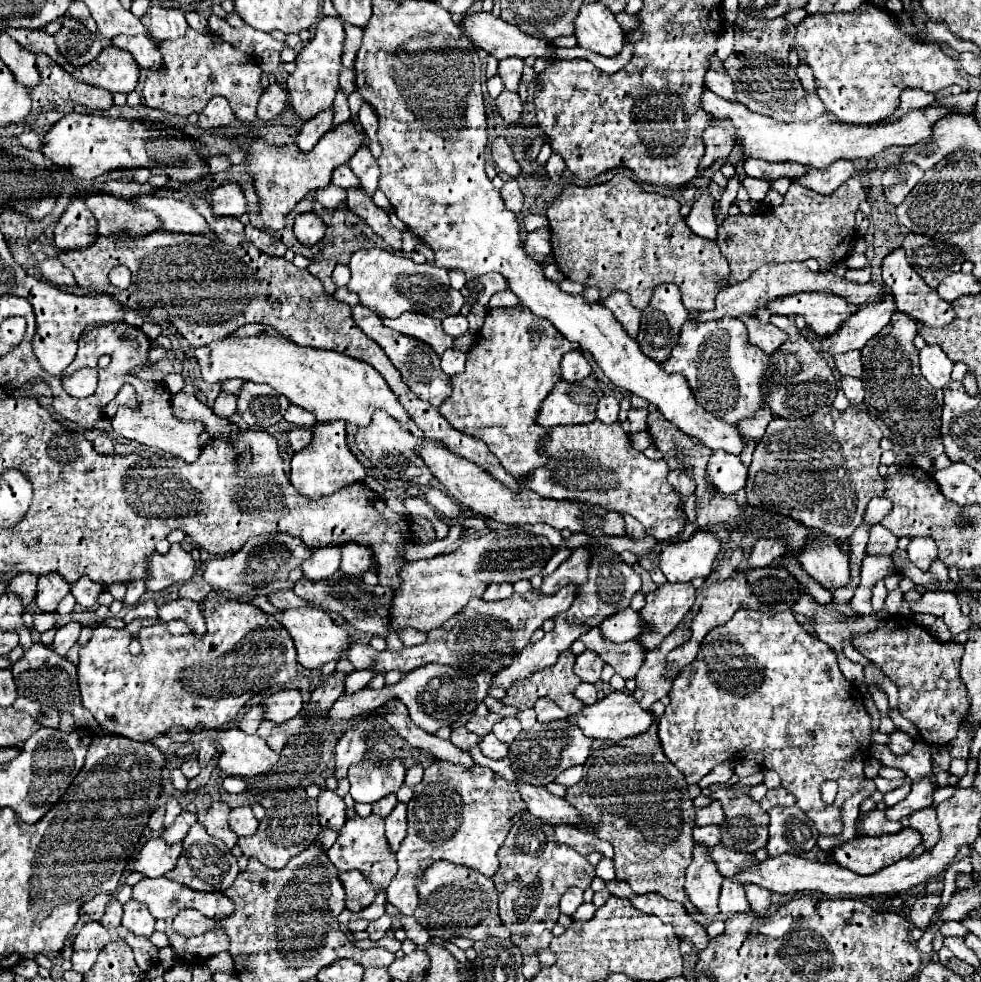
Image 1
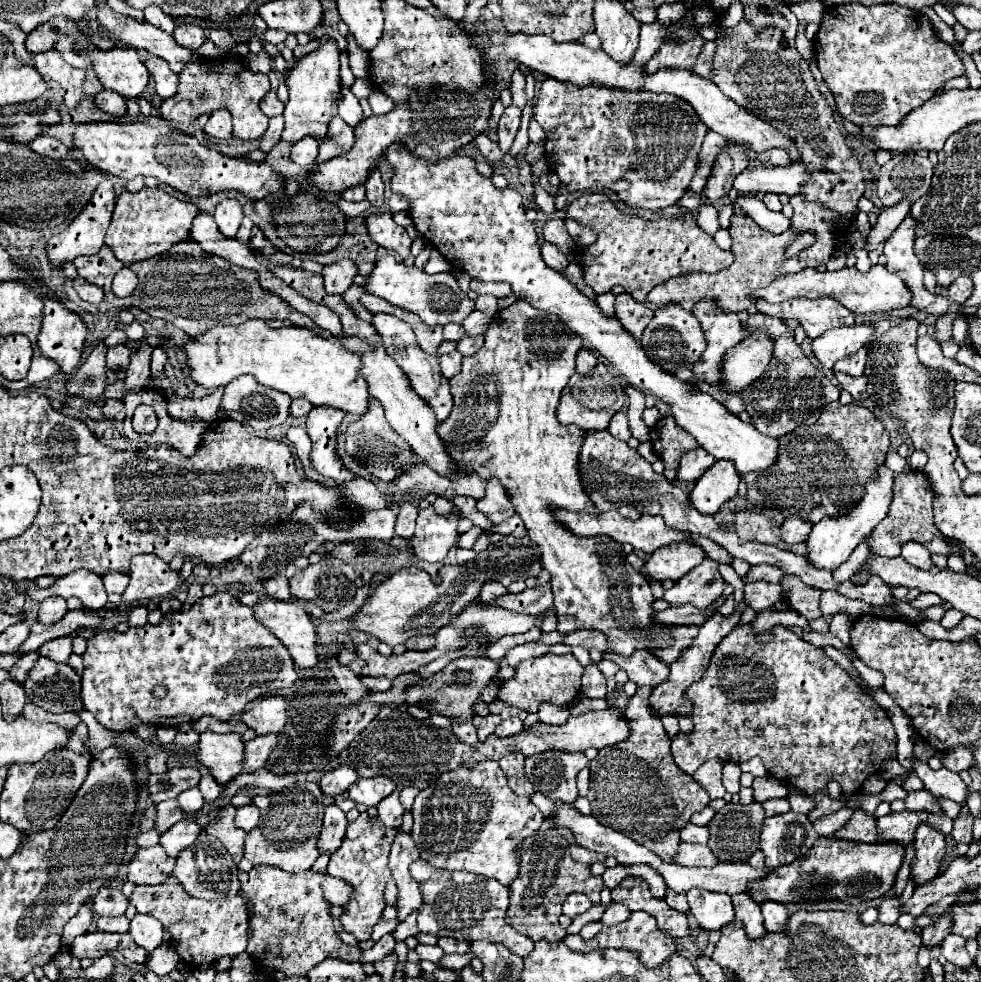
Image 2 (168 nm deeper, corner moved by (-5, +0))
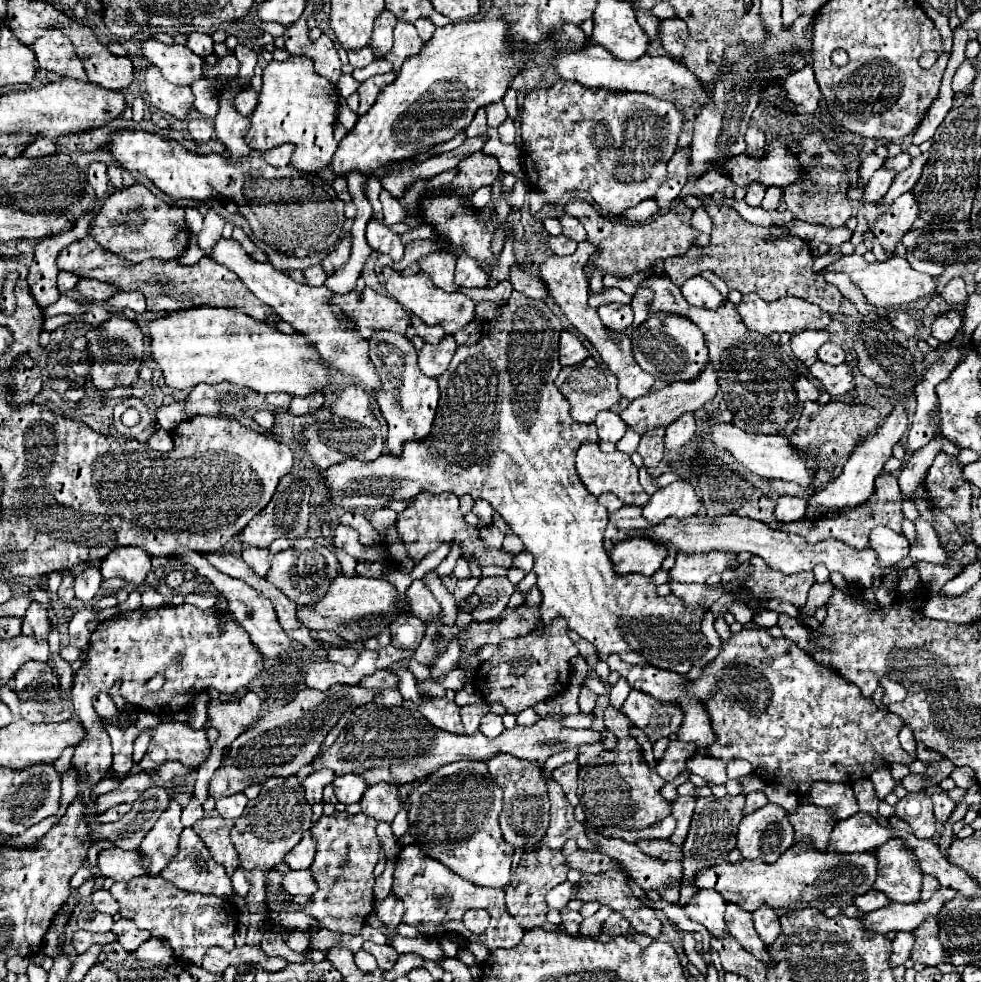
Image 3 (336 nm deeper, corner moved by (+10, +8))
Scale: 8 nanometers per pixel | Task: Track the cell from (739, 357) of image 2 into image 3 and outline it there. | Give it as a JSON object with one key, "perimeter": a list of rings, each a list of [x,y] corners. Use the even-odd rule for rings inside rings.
{"perimeter":[[[709,363],[709,367],[705,367],[705,371],[693,381],[693,383],[669,383],[667,387],[663,387],[661,391],[653,391],[647,393],[643,397],[637,397],[623,413],[621,419],[639,435],[645,435],[647,431],[655,429],[655,427],[667,427],[669,423],[673,423],[673,419],[677,419],[677,415],[685,413],[685,411],[697,411],[699,407],[703,407],[709,399],[715,397],[717,393],[717,371],[713,369],[713,365]]]}

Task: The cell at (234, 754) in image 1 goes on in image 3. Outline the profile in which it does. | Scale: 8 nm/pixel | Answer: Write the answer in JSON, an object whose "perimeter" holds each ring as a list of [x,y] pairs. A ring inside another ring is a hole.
{"perimeter":[[[163,721],[151,729],[147,755],[137,767],[143,771],[153,771],[167,761],[199,767],[209,757],[209,751],[211,747],[205,731],[193,731],[177,721]]]}

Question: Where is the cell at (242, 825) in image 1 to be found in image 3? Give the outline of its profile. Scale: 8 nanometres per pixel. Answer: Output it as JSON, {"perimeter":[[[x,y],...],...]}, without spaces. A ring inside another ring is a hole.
{"perimeter":[[[235,793],[235,795],[229,795],[229,797],[223,797],[223,799],[215,801],[217,813],[221,817],[225,817],[225,819],[237,819],[237,817],[241,817],[245,805],[247,805],[245,793]]]}

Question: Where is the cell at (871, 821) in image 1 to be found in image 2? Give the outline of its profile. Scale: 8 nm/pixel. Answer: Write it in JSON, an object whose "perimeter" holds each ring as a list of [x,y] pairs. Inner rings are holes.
{"perimeter":[[[856,809],[850,821],[836,831],[836,839],[848,839],[848,841],[864,841],[864,843],[874,843],[880,833],[876,827],[876,815],[868,815],[862,809]]]}

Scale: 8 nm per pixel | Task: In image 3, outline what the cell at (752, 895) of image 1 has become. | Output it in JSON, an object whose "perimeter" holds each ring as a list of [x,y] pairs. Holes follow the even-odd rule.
{"perimeter":[[[761,907],[761,911],[753,913],[753,921],[755,921],[755,931],[759,933],[759,937],[765,941],[767,947],[771,947],[781,935],[777,913],[771,907]]]}

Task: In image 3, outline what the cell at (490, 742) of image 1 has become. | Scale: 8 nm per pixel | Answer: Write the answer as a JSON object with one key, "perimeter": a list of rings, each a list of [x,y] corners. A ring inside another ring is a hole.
{"perimeter":[[[495,755],[487,761],[493,781],[503,791],[503,809],[499,815],[499,825],[505,841],[515,849],[535,847],[549,827],[549,791],[545,785],[545,777],[541,765],[537,761],[521,761],[511,755]]]}

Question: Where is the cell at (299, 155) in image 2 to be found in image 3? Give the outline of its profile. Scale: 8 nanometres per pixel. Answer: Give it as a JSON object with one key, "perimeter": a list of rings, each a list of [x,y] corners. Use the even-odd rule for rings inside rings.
{"perimeter":[[[279,145],[279,147],[273,147],[269,151],[263,153],[265,161],[273,167],[285,167],[289,165],[289,159],[291,159],[291,153],[293,153],[293,145]]]}

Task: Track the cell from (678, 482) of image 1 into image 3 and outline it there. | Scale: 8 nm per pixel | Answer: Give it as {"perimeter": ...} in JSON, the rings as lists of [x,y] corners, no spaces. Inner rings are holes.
{"perimeter":[[[683,413],[679,415],[669,427],[665,435],[665,449],[681,449],[687,443],[695,439],[695,419],[693,413]]]}

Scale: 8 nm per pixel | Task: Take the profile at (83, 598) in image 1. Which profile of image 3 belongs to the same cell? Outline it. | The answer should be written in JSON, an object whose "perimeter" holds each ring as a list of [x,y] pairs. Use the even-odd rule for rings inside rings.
{"perimeter":[[[97,565],[85,567],[77,577],[75,577],[75,597],[81,601],[91,601],[95,599],[99,587],[101,587],[101,571]]]}

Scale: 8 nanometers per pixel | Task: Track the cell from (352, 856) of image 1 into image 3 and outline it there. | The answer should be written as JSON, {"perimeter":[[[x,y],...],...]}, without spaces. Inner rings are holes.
{"perimeter":[[[335,813],[321,817],[313,827],[311,835],[317,843],[315,861],[311,865],[313,879],[317,883],[317,893],[311,901],[303,905],[303,911],[317,919],[321,929],[359,935],[365,919],[373,911],[373,869],[379,859],[379,839],[375,835],[377,821],[365,817],[363,813],[351,817],[347,813]]]}

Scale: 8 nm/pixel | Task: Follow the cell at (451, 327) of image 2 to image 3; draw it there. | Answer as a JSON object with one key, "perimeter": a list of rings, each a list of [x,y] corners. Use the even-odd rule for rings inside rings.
{"perimeter":[[[413,317],[413,319],[411,319],[411,323],[413,323],[415,333],[417,333],[423,341],[427,341],[427,343],[433,343],[433,345],[435,345],[439,339],[443,339],[443,335],[441,335],[441,327],[429,327],[429,325],[421,323],[421,321],[419,321],[419,317]]]}

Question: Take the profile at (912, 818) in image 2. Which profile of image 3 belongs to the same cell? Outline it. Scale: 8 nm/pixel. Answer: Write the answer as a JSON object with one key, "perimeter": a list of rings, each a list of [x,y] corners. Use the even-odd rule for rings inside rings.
{"perimeter":[[[857,813],[833,827],[827,853],[865,853],[891,839],[891,829],[881,827],[869,813]]]}

